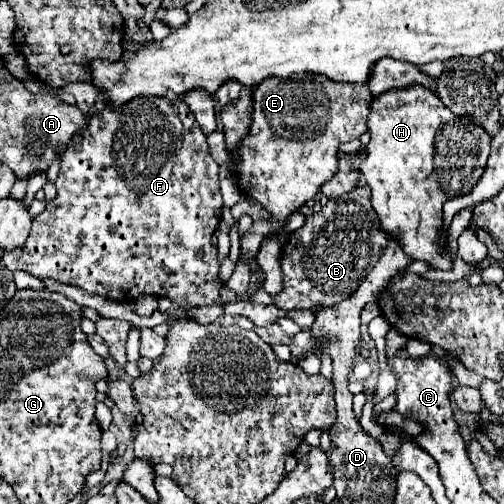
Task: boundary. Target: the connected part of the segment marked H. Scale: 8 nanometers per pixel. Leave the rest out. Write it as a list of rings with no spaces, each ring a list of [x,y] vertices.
[[[409,86],[405,90],[389,90],[371,102],[369,114],[371,142],[367,146],[367,158],[359,170],[371,188],[371,206],[377,212],[381,232],[387,232],[399,242],[403,252],[411,260],[423,260],[429,268],[451,270],[453,260],[445,254],[447,230],[443,226],[443,204],[451,198],[471,192],[471,186],[479,182],[491,148],[491,136],[479,128],[479,124],[451,112],[431,90],[423,86]]]

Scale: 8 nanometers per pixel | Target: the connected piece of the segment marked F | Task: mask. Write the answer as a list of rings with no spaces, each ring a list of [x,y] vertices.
[[[167,92],[163,98],[137,98],[117,110],[103,108],[85,130],[73,136],[61,158],[55,188],[57,196],[33,220],[25,246],[3,252],[3,264],[11,272],[23,270],[124,302],[143,294],[169,298],[179,308],[219,302],[221,262],[217,246],[211,242],[223,208],[219,166],[207,150],[205,134],[179,96]]]

